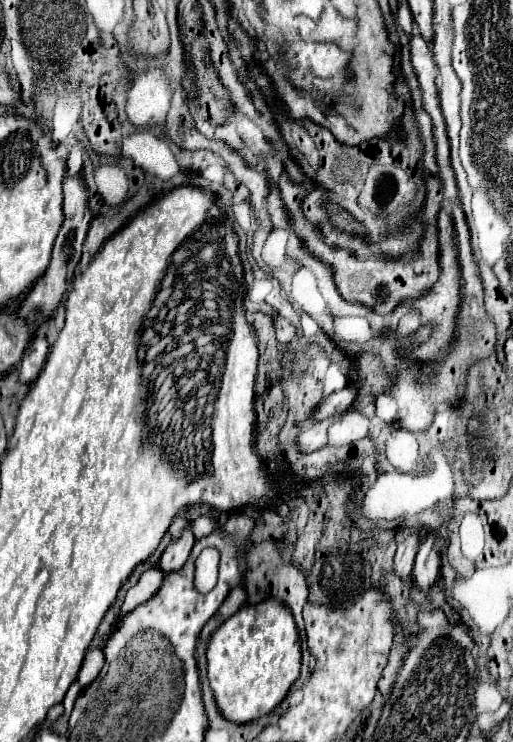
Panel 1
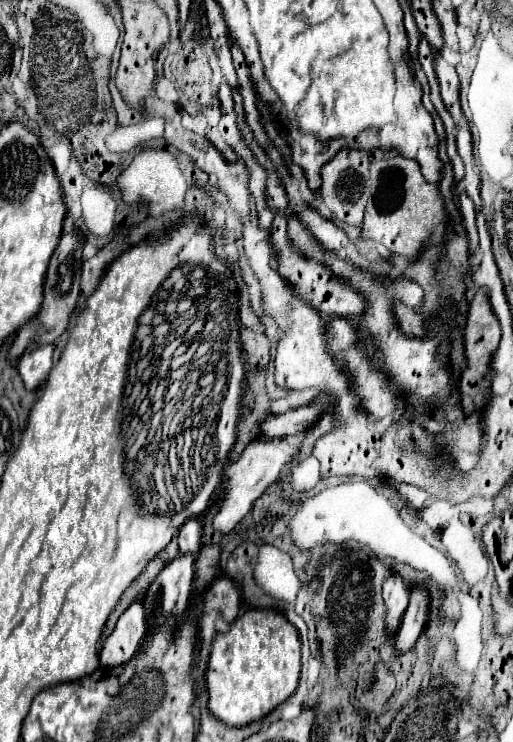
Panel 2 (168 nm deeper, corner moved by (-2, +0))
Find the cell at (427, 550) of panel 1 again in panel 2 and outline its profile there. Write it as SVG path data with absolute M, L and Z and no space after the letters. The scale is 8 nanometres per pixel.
M414 587L410 591L410 605L402 617L402 625L398 629L396 637L396 647L398 651L408 651L414 647L418 635L422 633L426 619L428 619L428 607L430 607L430 597L424 591L424 587Z

